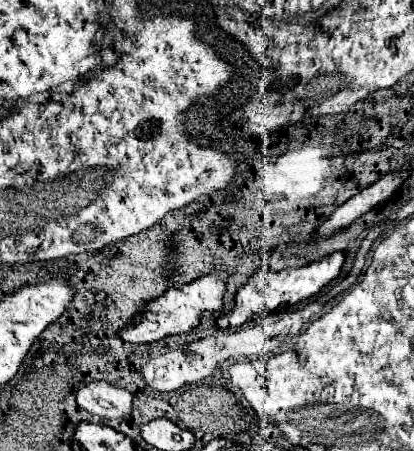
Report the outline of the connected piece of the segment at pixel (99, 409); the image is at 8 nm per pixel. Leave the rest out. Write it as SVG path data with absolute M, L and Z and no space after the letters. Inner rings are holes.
M91 382L77 392L77 404L99 418L129 416L133 394L109 382Z

